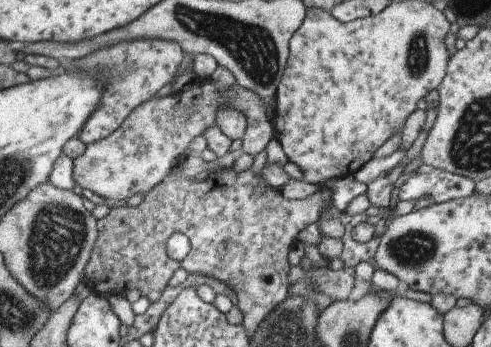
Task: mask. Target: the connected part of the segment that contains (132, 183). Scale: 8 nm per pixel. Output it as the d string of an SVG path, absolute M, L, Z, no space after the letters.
M199 77L183 88L138 106L125 122L104 139L89 143L82 155L73 159L73 180L82 187L105 197L107 203L121 204L132 196L146 195L155 185L162 183L175 171L177 164L189 152L188 145L208 128L216 126L216 113L226 103L244 113L247 125L246 149L252 157L265 151L274 137L264 101L242 85L220 91L211 77Z

